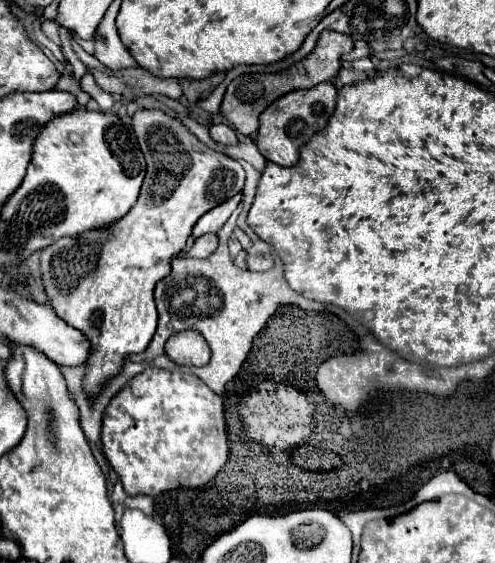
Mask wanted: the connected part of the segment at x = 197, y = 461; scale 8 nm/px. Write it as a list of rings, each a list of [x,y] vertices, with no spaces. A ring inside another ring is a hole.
[[[145,369],[105,409],[101,443],[127,495],[159,495],[209,483],[227,461],[223,399],[199,377],[181,371]]]

